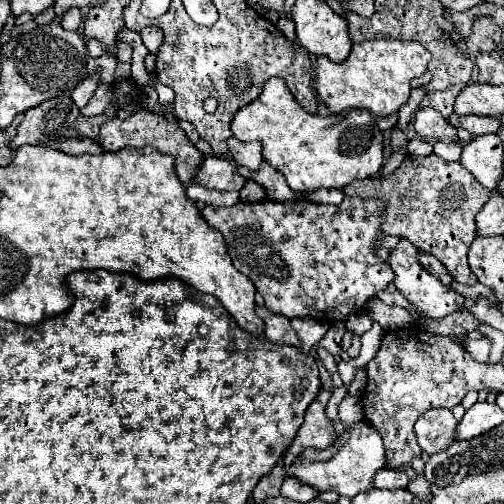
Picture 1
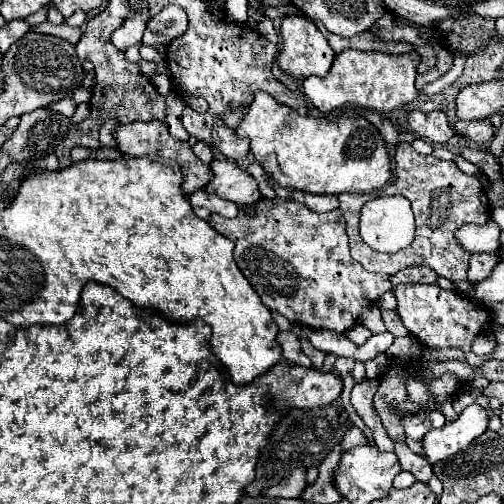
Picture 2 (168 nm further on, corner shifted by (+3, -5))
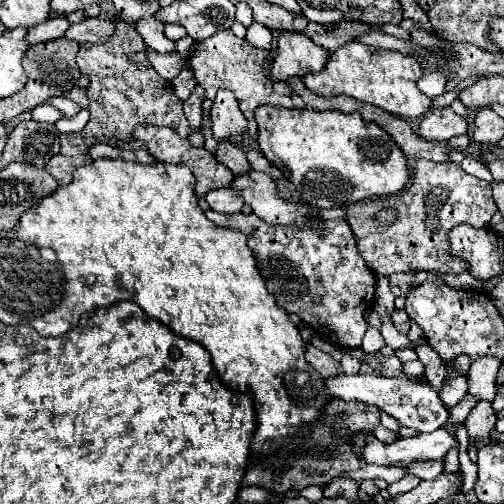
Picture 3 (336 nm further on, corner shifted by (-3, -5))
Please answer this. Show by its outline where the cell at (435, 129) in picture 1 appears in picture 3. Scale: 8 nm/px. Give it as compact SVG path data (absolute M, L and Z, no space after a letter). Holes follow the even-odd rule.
M432 107L420 121L420 135L436 143L444 143L454 135L462 135L466 133L466 129L468 129L466 117L456 115L450 107L442 107L442 109Z

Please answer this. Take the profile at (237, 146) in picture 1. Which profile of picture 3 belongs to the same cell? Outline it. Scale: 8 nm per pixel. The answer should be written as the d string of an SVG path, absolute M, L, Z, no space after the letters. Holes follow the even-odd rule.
M220 89L216 93L210 121L212 121L212 133L218 141L222 139L240 141L248 129L246 117L238 107L236 97L228 89Z

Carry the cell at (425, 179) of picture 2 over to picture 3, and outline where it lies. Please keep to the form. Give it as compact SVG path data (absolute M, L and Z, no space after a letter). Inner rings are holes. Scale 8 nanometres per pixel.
M426 159L416 161L412 183L400 195L358 201L346 207L348 225L352 227L352 233L358 241L362 259L374 273L386 277L412 269L434 269L442 273L468 271L462 259L450 257L448 233L460 223L468 223L472 227L488 227L490 217L496 211L498 207L492 199L492 187L486 181L468 175L456 163L432 163ZM388 207L396 209L398 221L390 223L388 227L380 227L380 223L374 221L374 213Z

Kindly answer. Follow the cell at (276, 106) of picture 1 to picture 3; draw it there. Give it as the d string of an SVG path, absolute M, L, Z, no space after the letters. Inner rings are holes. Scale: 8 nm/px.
M264 105L256 111L256 123L262 153L288 177L302 199L314 207L332 209L370 197L398 195L410 179L406 155L394 139L376 123L364 121L358 113Z

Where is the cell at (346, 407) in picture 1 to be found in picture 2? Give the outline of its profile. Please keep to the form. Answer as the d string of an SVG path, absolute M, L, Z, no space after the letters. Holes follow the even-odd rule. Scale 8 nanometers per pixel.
M376 305L364 309L364 313L362 313L362 317L360 317L360 323L362 323L364 327L368 327L372 333L380 333L380 331L384 331L384 321L382 321L382 317L380 317L380 309L378 309Z

